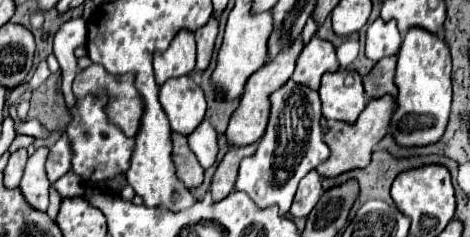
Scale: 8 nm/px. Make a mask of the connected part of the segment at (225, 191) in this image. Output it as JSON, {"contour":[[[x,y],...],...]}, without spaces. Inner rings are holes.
{"contour":[[[252,144],[252,146],[234,146],[224,156],[224,160],[218,164],[216,174],[212,178],[212,186],[210,186],[212,202],[220,202],[220,198],[226,198],[234,190],[234,182],[236,182],[238,166],[240,166],[242,158],[252,156],[254,152],[256,152],[256,144]]]}

